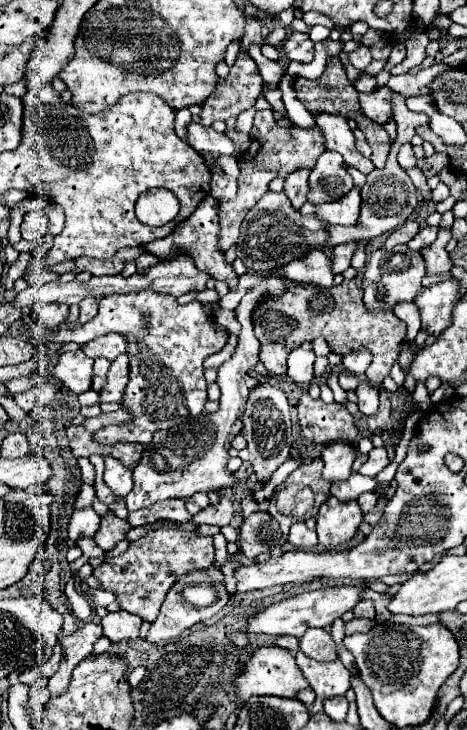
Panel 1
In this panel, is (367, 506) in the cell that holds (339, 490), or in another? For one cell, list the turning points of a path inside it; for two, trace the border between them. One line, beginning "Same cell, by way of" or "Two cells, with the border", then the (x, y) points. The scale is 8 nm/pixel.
Two cells, with the border (357, 500), (361, 495), (374, 491)

